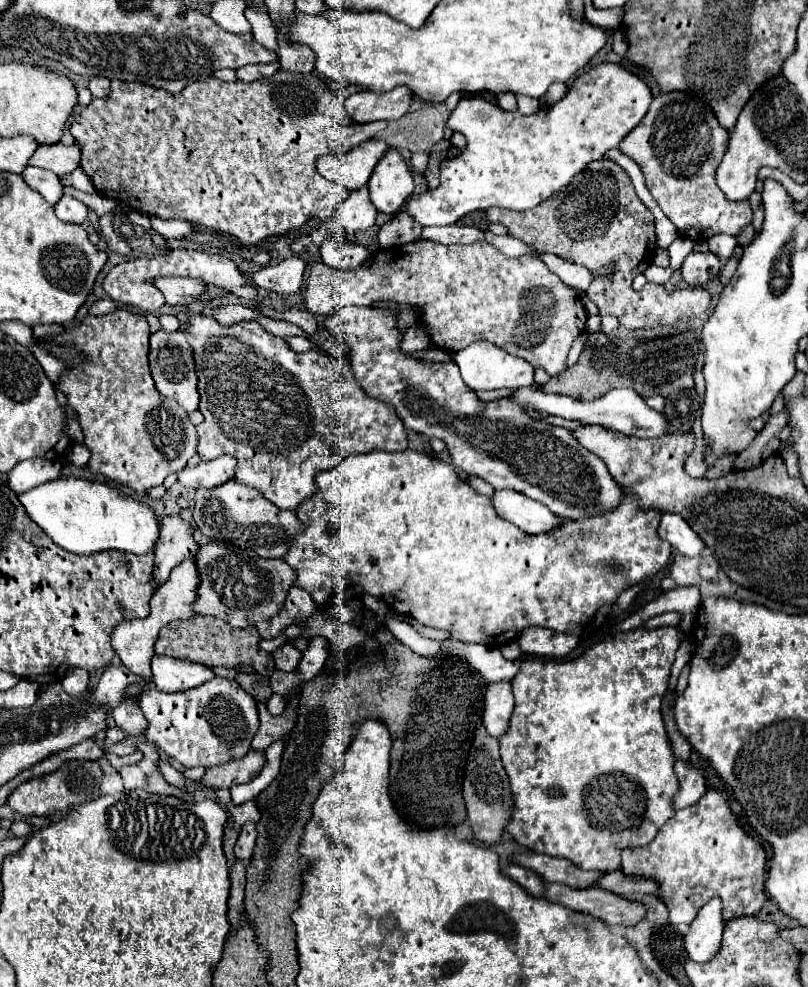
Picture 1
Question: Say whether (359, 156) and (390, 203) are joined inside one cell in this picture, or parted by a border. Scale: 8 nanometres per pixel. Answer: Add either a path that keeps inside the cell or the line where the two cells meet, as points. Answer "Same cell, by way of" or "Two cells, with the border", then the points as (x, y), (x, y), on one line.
Two cells, with the border (367, 186), (369, 178), (372, 176), (374, 167), (378, 164), (378, 161), (380, 161), (380, 159), (384, 156), (384, 153), (389, 149), (389, 147)

